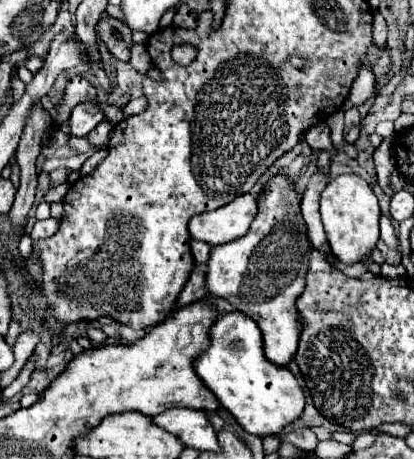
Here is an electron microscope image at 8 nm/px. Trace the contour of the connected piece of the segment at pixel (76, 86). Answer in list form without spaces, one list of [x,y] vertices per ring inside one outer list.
[[[73,76],[71,82],[67,84],[67,90],[65,90],[65,98],[63,102],[59,104],[57,112],[59,112],[59,124],[63,124],[71,110],[81,104],[81,102],[87,102],[87,100],[93,100],[97,96],[97,90],[95,86],[91,86],[83,76]]]

